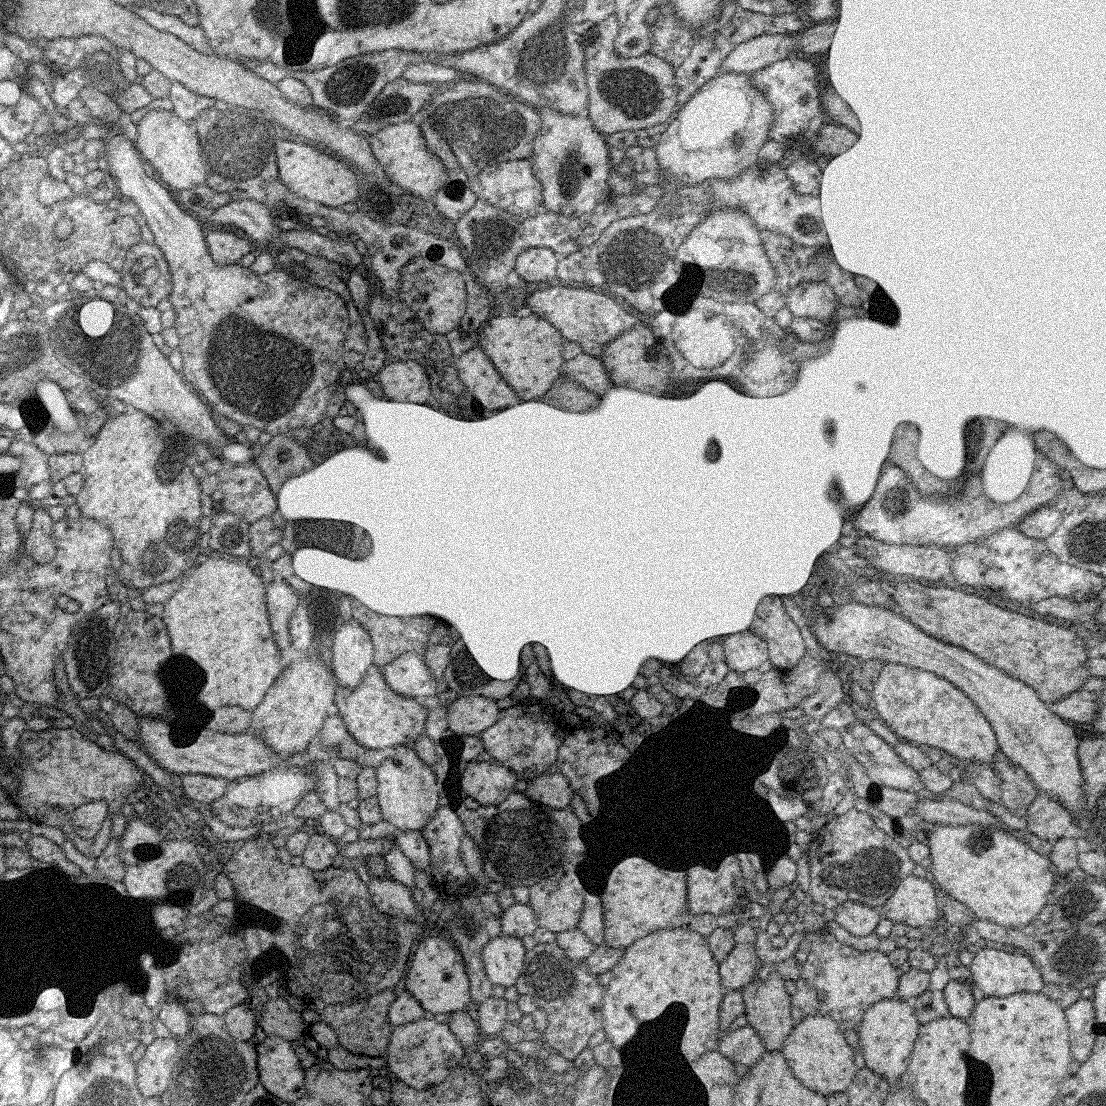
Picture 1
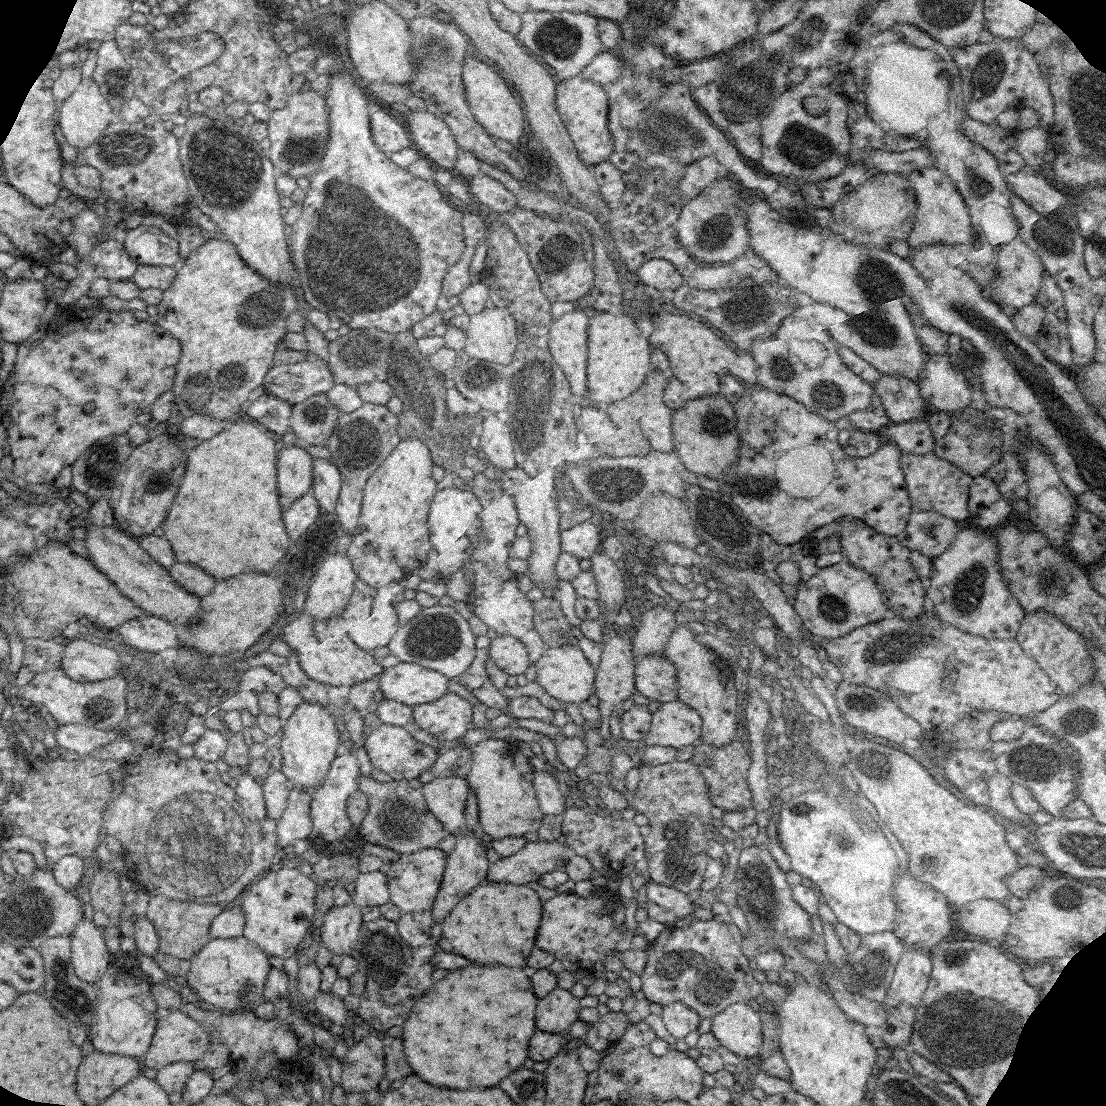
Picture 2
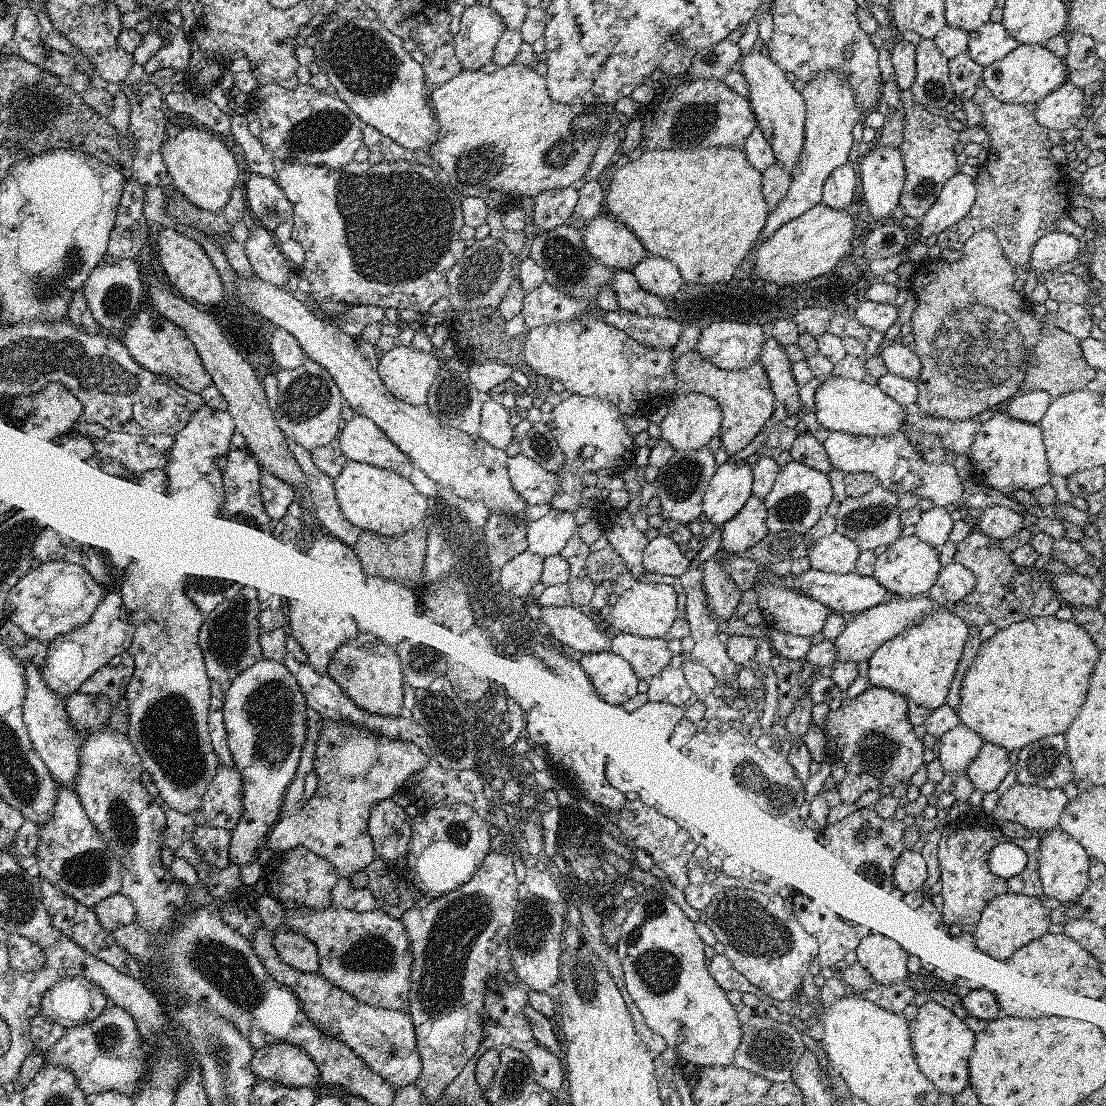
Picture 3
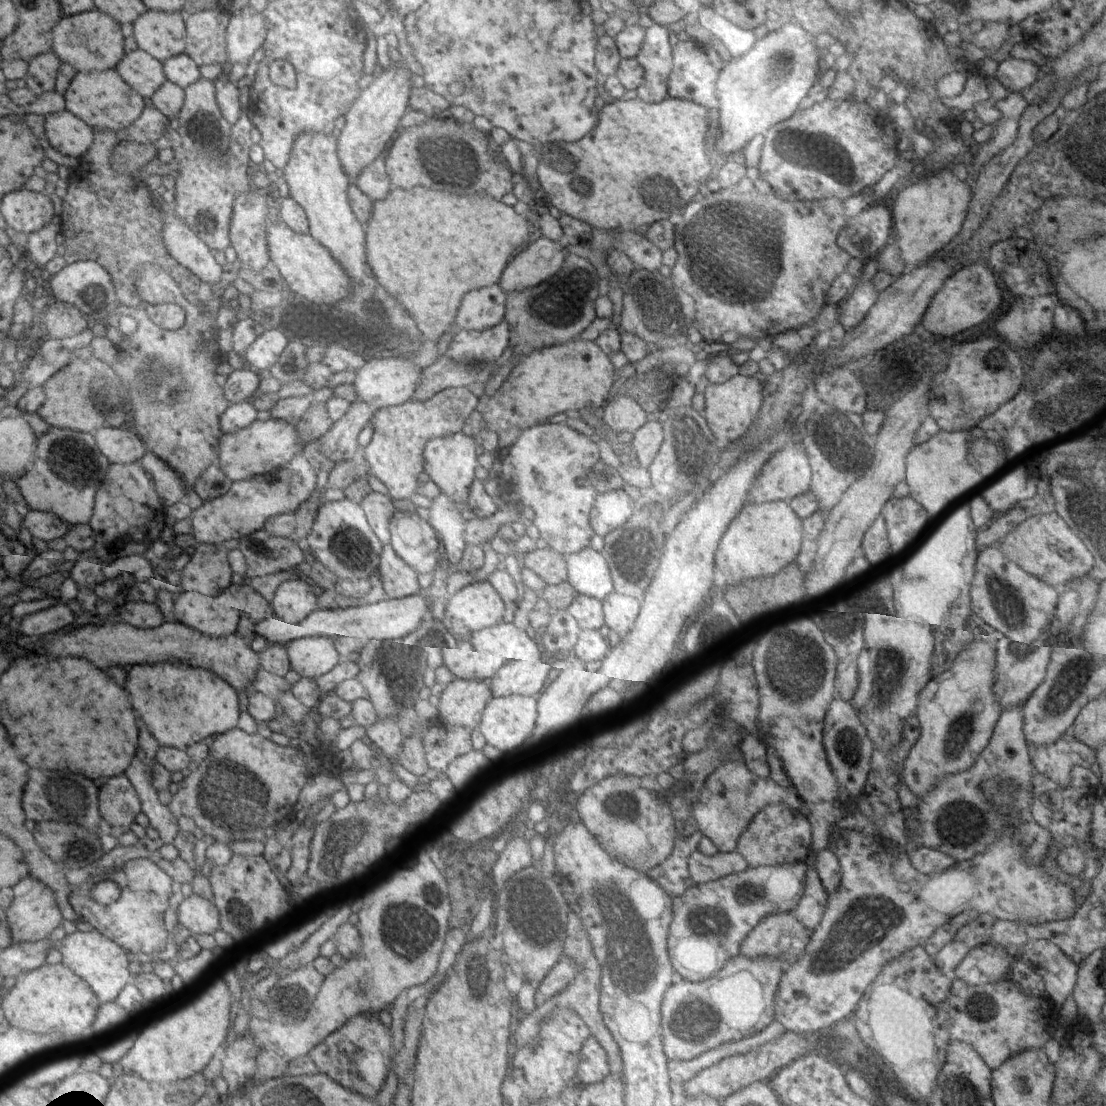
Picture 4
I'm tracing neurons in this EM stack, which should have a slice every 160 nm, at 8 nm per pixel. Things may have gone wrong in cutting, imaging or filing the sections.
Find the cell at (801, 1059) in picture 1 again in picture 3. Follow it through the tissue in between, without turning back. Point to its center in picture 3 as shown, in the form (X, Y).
(1063, 864)

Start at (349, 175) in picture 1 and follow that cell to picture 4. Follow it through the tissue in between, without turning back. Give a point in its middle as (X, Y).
(969, 295)

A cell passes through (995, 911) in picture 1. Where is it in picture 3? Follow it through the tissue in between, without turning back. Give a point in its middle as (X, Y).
(873, 1049)

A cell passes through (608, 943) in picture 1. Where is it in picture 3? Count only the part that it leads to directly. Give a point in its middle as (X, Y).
(921, 663)

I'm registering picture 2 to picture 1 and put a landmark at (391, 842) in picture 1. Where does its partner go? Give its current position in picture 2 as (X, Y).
(280, 765)

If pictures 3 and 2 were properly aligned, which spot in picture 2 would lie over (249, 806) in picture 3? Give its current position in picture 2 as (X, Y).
(881, 403)

